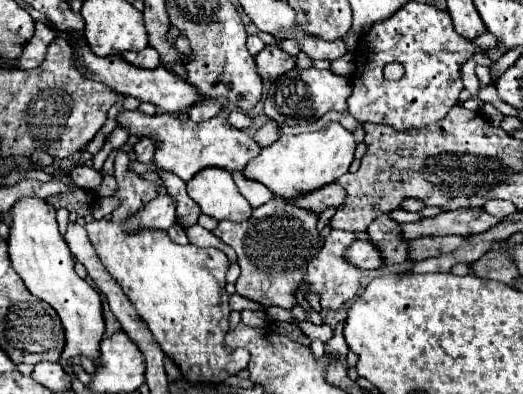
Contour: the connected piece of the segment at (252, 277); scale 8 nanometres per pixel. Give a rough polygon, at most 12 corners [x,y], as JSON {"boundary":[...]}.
{"boundary":[[282,198],[212,234],[234,248],[236,292],[294,306],[318,216]]}

